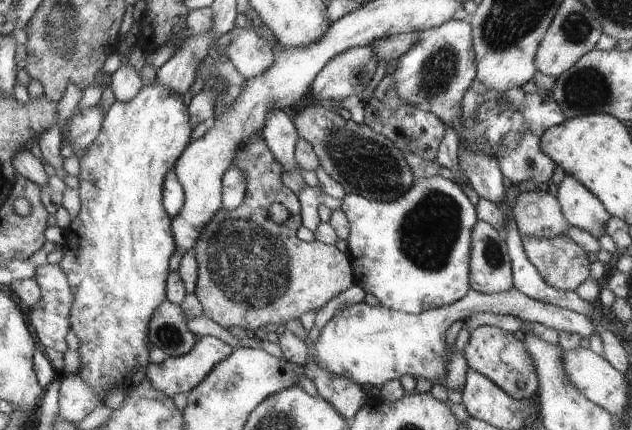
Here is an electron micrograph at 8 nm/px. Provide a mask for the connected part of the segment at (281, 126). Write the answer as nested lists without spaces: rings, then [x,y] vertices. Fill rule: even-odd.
[[[274,110],[269,113],[267,124],[260,135],[285,172],[300,170],[295,160],[298,132],[294,121],[291,121],[291,117],[285,111]]]

